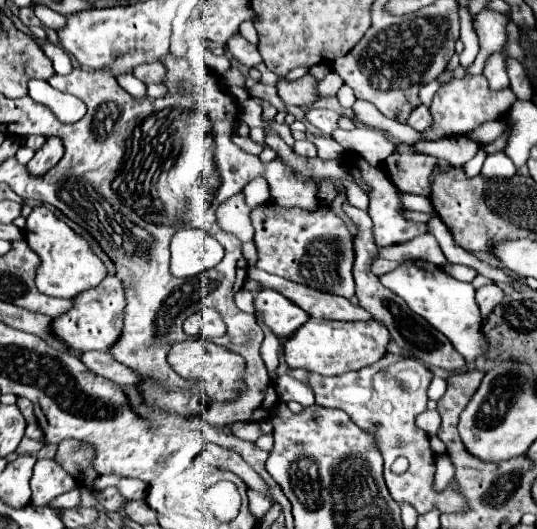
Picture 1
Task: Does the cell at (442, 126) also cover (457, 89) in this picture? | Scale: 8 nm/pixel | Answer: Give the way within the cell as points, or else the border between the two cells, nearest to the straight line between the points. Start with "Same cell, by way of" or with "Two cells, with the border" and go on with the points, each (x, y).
Same cell, by way of (450, 103)

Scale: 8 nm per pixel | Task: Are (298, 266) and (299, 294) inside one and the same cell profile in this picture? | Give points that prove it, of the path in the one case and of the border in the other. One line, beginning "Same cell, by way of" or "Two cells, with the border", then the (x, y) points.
Two cells, with the border (255, 267), (265, 270), (270, 274), (293, 280), (298, 284), (350, 299)

